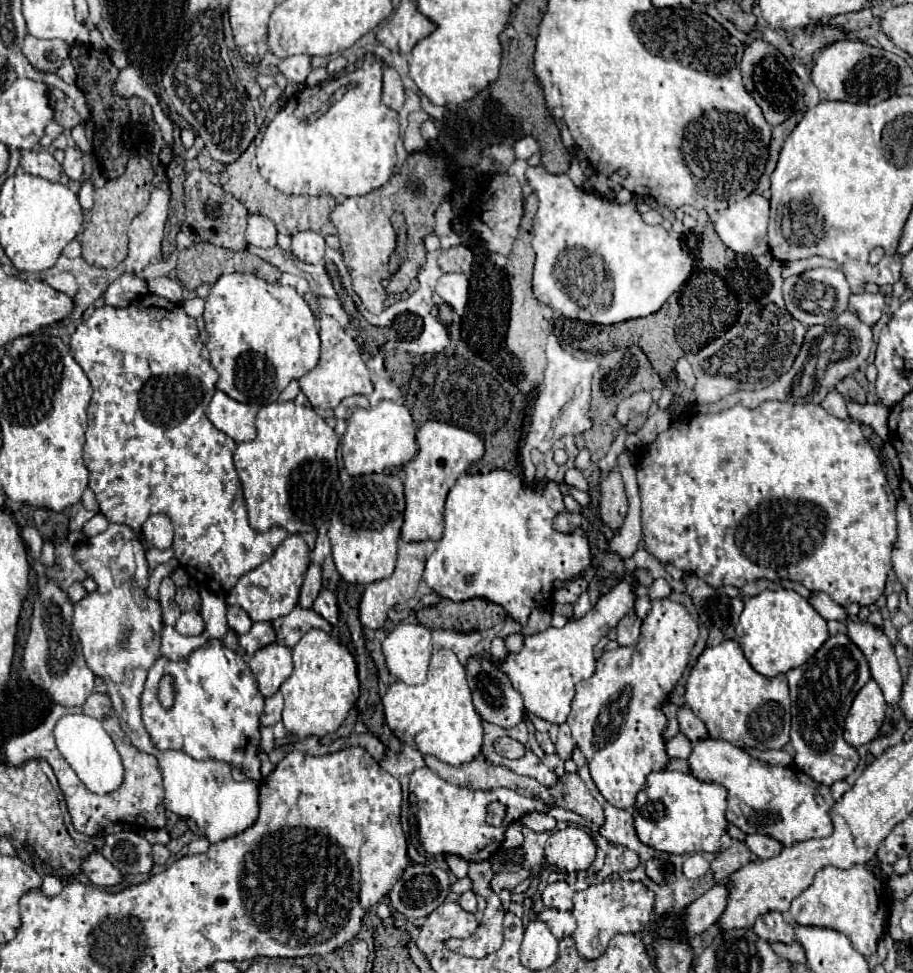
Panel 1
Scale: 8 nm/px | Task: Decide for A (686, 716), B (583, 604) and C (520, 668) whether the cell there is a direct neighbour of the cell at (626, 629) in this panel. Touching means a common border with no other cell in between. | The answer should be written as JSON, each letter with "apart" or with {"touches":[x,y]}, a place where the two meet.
{"A":"apart","B":"apart","C":{"touches":[622,617]}}

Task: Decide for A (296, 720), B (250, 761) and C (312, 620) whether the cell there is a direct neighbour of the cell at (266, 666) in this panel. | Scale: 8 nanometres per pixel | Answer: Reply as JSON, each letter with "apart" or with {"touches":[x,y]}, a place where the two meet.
{"A":{"touches":[292,668]},"B":{"touches":[255,679]},"C":{"touches":[283,644]}}

